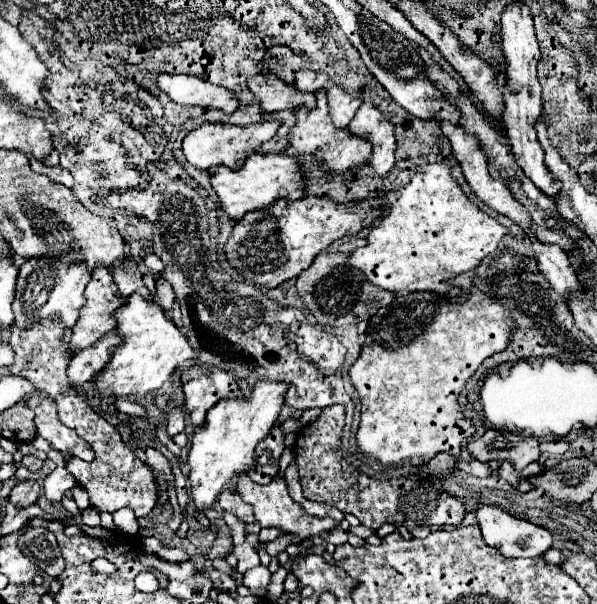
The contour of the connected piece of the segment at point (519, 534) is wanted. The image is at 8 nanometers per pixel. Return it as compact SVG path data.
M480 505L476 517L484 541L506 553L506 557L540 557L552 547L550 531L518 519L496 505Z

